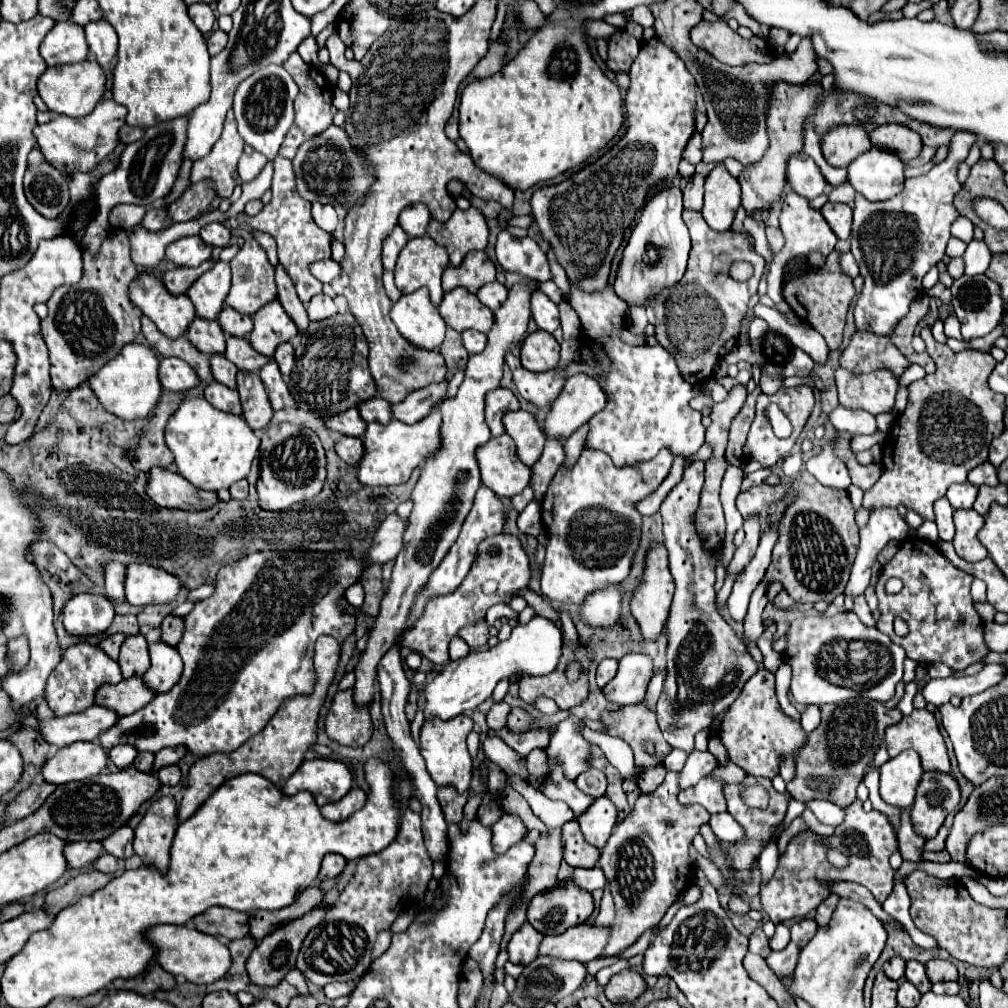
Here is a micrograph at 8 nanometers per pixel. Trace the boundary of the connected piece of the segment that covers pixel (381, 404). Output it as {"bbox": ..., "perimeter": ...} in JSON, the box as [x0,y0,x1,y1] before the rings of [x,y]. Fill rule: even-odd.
{"bbox":[356,397,392,423],"perimeter":[[[372,397],[368,401],[362,401],[356,405],[360,417],[370,423],[370,421],[376,421],[376,423],[388,423],[392,421],[392,409],[390,409],[390,403],[384,401],[382,397]]]}

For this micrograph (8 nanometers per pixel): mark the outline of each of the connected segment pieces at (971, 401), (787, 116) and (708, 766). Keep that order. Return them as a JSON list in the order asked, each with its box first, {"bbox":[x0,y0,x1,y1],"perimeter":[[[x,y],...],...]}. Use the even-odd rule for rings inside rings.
[{"bbox":[862,327,1006,519],"perimeter":[[[924,327],[920,335],[928,355],[936,361],[936,371],[910,383],[908,407],[882,447],[884,471],[872,489],[866,491],[862,506],[876,509],[882,505],[896,509],[902,503],[922,519],[934,519],[934,501],[944,497],[950,485],[964,483],[968,471],[988,459],[990,441],[1004,431],[1002,419],[1006,405],[1004,395],[988,387],[988,375],[996,367],[990,353],[954,353],[932,337],[930,327]]]},{"bbox":[738,81,822,217],"perimeter":[[[778,81],[778,87],[772,87],[772,97],[768,97],[768,137],[770,147],[768,153],[754,165],[746,165],[738,177],[742,185],[742,207],[746,209],[748,217],[754,217],[756,211],[772,211],[776,201],[782,195],[786,183],[786,161],[792,153],[802,151],[804,137],[802,127],[808,117],[816,115],[818,97],[822,95],[820,83],[806,83],[806,85],[788,85],[786,81]]]},{"bbox":[680,751,718,789],"perimeter":[[[692,751],[686,759],[684,769],[680,771],[680,789],[688,789],[688,787],[696,785],[702,777],[710,775],[716,767],[718,767],[718,761],[712,753]]]}]

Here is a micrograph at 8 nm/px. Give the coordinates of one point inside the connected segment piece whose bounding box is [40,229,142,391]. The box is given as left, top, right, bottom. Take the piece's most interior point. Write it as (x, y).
(87, 324)

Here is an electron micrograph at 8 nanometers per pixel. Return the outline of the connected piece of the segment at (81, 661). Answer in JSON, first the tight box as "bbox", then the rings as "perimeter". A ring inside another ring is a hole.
{"bbox":[44,643,122,717],"perimeter":[[[76,643],[64,651],[62,661],[50,673],[44,689],[44,699],[48,707],[56,713],[56,717],[64,717],[70,713],[80,713],[90,705],[94,705],[94,693],[100,685],[120,683],[120,681],[122,681],[122,673],[118,663],[112,661],[100,647],[90,643]]]}

